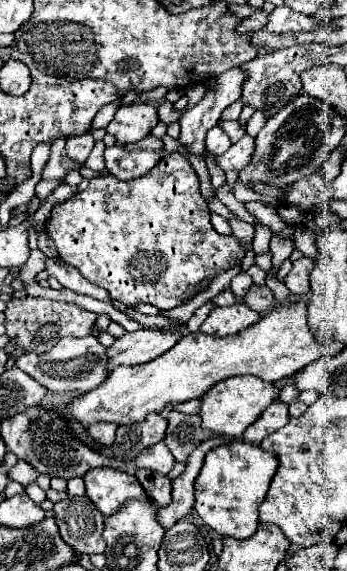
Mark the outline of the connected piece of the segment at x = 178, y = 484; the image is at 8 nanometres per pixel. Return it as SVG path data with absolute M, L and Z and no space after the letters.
M212 437L204 443L200 443L198 449L192 453L192 457L188 457L186 471L178 479L172 481L174 491L172 491L170 505L158 507L158 511L156 511L156 519L164 529L170 529L176 521L184 519L190 513L190 509L194 507L194 481L202 469L206 453L228 441L230 441L230 437Z

